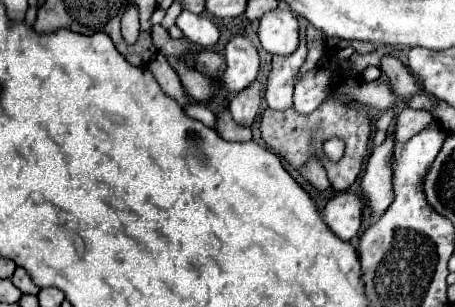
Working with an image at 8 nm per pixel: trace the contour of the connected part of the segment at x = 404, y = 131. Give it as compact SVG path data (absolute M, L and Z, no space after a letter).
M414 111L414 115L400 115L396 117L394 137L398 141L408 141L412 135L422 131L426 125L430 125L434 117L428 111Z

